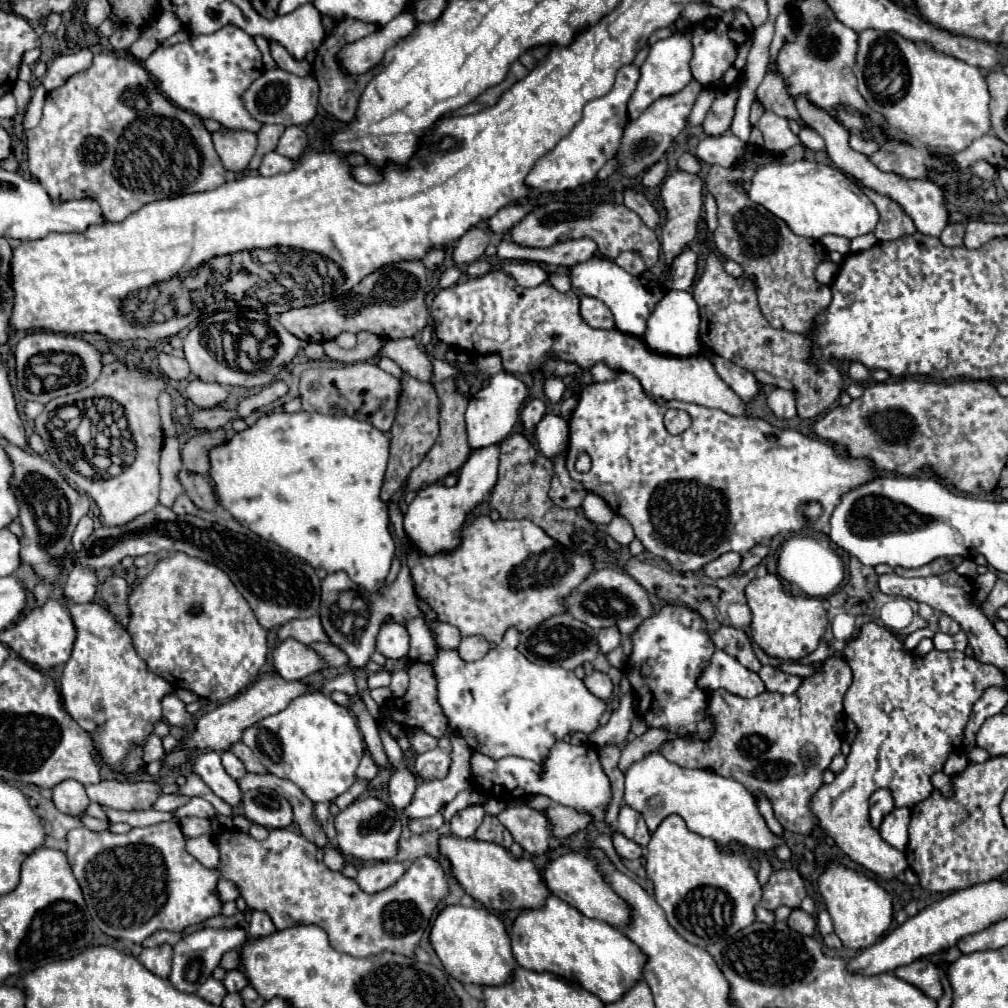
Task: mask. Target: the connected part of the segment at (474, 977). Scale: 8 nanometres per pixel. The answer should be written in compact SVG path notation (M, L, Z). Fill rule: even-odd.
M461 904L445 906L433 922L429 942L447 974L463 984L479 986L505 984L507 980L511 980L513 968L517 966L511 954L509 936L503 922L485 908L469 908Z

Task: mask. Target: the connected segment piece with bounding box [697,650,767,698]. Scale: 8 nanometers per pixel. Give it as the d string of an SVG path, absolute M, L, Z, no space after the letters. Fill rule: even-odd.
M715 650L709 664L703 668L701 676L697 678L697 686L701 690L727 690L737 696L753 698L765 692L765 684L757 672L739 664L737 658L729 656L723 650Z

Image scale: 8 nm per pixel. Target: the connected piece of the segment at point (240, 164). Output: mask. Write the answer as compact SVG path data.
M221 128L213 134L215 150L223 166L231 172L243 172L257 148L257 134L247 130L227 130Z

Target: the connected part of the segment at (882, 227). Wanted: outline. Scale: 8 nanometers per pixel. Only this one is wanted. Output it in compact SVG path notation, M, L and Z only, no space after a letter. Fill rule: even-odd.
M857 182L861 186L861 190L869 196L869 200L877 206L879 210L879 224L875 228L875 236L877 240L895 240L907 234L915 234L917 228L913 224L913 220L909 220L909 216L903 214L899 204L893 204L893 200L865 188L861 182Z

